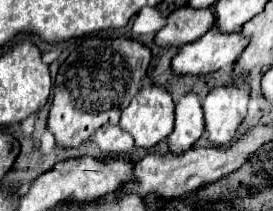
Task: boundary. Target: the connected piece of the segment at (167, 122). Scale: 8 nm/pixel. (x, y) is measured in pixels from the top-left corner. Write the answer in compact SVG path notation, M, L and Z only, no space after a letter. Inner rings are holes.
M147 84L121 114L121 128L135 138L135 146L153 148L173 132L173 98L167 88Z

